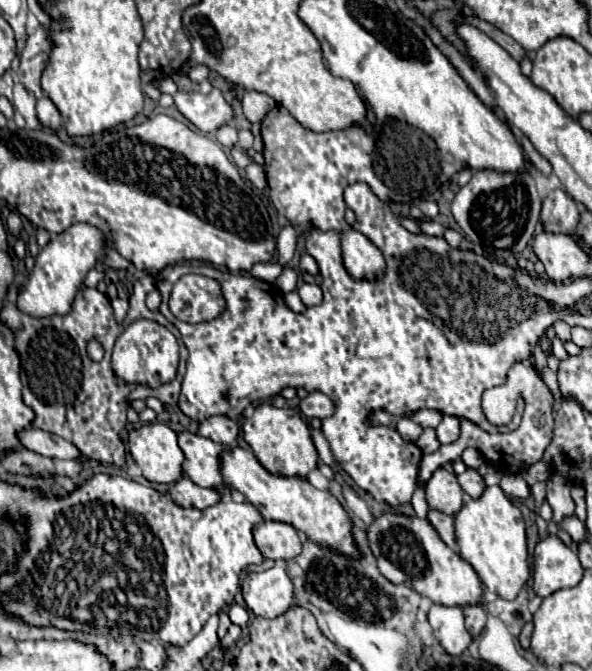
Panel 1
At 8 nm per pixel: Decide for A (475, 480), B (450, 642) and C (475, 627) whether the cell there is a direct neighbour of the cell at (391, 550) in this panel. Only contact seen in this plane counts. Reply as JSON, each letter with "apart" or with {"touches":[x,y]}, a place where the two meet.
{"A":"apart","B":{"touches":[448,605]},"C":{"touches":[473,604]}}

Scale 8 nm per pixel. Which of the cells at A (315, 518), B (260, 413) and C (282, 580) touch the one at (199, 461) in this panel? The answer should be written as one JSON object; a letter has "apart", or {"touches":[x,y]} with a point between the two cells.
{"A":{"touches":[220,472]},"B":"apart","C":"apart"}

